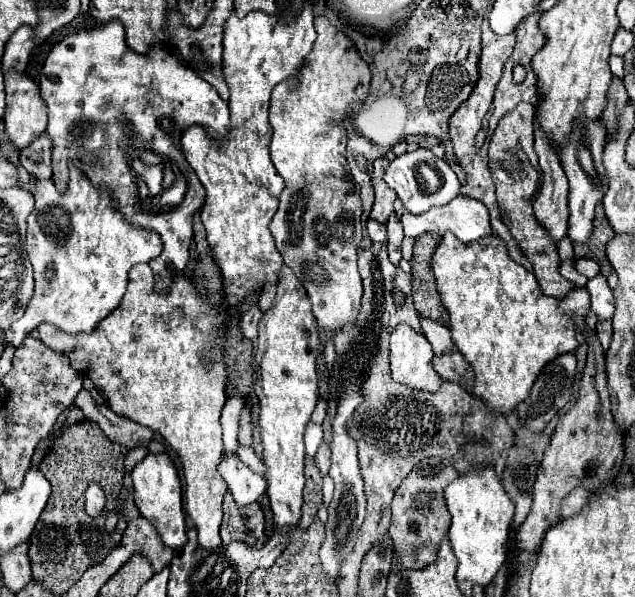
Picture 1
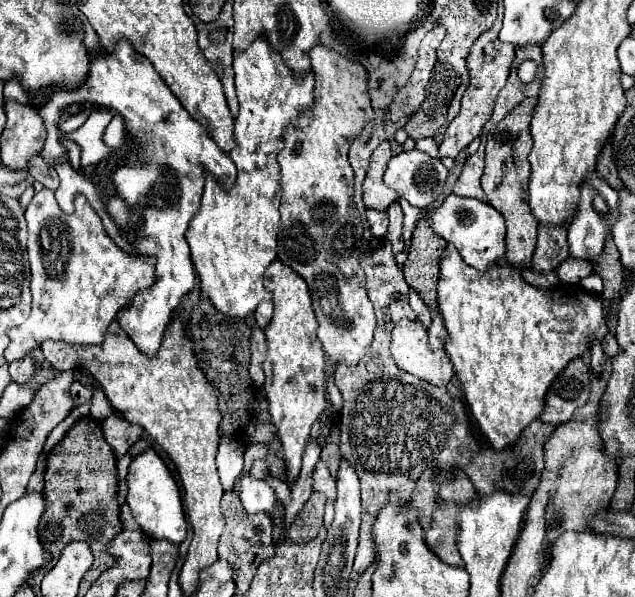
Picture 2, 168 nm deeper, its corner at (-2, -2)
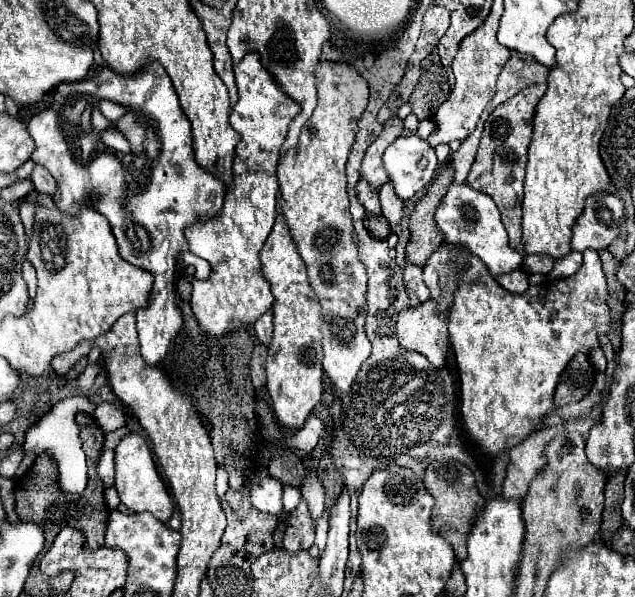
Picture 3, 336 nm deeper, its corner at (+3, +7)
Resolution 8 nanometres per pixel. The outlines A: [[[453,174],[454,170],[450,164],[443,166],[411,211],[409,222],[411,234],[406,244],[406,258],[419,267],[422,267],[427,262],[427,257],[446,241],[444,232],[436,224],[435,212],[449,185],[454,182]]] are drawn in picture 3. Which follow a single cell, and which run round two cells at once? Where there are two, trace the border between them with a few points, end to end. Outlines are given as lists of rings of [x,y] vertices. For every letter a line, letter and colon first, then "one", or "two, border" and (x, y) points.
A: one

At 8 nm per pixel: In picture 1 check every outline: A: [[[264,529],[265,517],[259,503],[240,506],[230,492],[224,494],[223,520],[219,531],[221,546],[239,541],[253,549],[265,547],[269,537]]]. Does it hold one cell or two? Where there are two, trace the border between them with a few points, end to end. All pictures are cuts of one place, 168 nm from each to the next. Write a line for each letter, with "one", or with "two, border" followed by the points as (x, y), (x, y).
A: one

